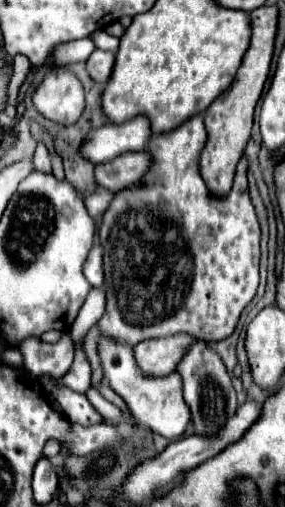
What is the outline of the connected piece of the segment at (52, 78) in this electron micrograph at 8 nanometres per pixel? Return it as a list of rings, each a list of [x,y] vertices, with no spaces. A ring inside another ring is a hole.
[[[55,68],[55,74],[45,74],[37,86],[33,104],[45,118],[69,126],[77,122],[83,112],[83,86],[69,70]]]

